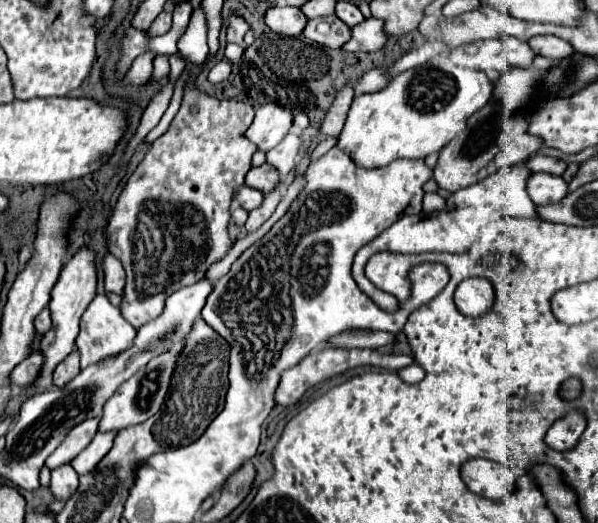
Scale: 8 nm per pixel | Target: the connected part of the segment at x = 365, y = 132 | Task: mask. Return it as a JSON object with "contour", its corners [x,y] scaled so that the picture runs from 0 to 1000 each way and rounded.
{"contour":[[[727,109],[724,117],[711,124],[674,136],[644,170],[630,178],[600,182],[587,197],[587,208],[580,216],[580,231],[570,250],[564,281],[584,293],[587,304],[594,304],[594,312],[610,323],[644,319],[664,304],[711,304],[721,293],[734,293],[764,254],[771,254],[781,239],[781,228],[821,189],[821,178],[824,178],[824,163],[818,159],[808,136],[778,132],[778,128],[754,120],[751,113]]]}

